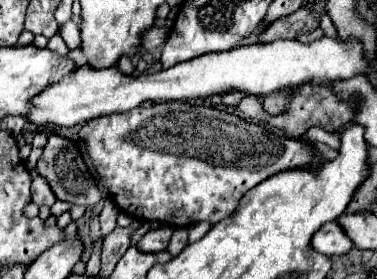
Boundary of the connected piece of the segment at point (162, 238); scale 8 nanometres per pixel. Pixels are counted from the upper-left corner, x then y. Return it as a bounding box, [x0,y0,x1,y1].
[138,226,172,252]

